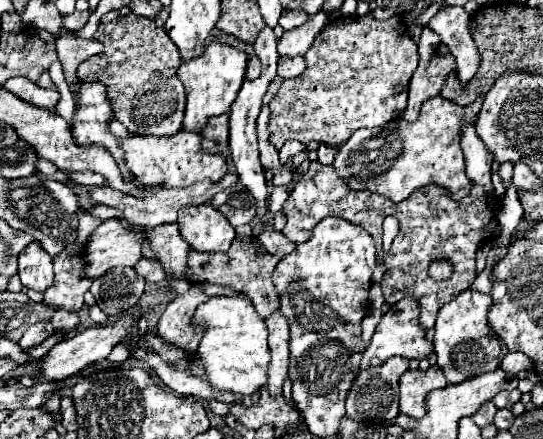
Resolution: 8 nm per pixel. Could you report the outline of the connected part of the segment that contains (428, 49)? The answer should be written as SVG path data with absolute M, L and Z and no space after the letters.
M425 26L421 32L421 40L417 42L419 46L419 66L409 82L409 100L407 108L399 112L399 118L407 122L415 122L421 110L421 104L433 96L439 94L445 76L455 70L455 60L453 56L439 58L435 54L435 48L441 44L439 36Z

